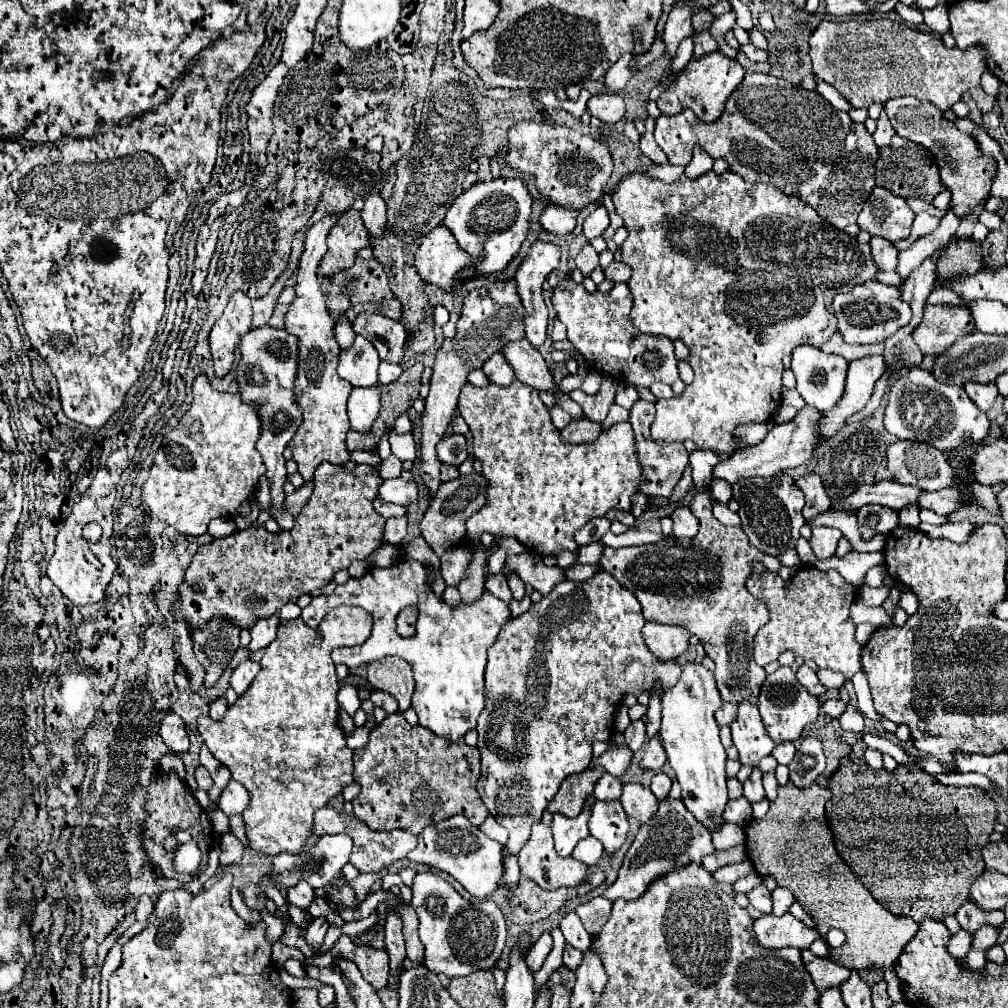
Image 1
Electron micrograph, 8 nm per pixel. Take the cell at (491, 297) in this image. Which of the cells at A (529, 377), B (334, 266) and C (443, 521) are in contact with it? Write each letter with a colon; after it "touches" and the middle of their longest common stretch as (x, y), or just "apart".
A: touches (508, 341)
B: apart
C: touches (437, 490)

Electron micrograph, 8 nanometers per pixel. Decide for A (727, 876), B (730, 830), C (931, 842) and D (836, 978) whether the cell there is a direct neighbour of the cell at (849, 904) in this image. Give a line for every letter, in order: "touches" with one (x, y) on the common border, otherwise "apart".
A: touches (751, 863)
B: touches (744, 834)
C: touches (862, 882)
D: touches (840, 963)

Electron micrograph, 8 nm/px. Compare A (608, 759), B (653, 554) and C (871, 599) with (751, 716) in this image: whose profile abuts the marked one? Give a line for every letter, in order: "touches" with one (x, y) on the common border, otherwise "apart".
A: apart
B: touches (748, 702)
C: apart

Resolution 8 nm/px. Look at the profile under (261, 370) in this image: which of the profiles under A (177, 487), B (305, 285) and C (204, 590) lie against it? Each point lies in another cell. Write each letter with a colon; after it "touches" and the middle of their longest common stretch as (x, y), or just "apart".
A: touches (259, 428)
B: touches (293, 383)
C: touches (292, 525)

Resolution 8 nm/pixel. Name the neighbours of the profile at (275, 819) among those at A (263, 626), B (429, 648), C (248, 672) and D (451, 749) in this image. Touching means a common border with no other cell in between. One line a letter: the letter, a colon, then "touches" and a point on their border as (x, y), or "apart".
A: touches (275, 638)
B: touches (342, 645)
C: touches (251, 682)
D: touches (352, 767)

